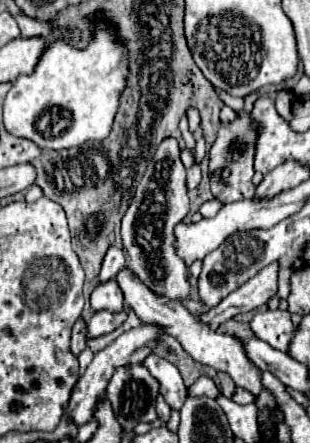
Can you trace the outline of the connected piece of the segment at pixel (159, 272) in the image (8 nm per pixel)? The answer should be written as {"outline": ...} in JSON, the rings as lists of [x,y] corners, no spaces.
{"outline":[[[164,138],[156,148],[156,154],[148,160],[146,172],[136,186],[134,198],[122,218],[122,242],[128,254],[128,268],[156,294],[170,300],[188,298],[188,268],[182,258],[176,256],[172,242],[172,230],[188,212],[186,170],[180,160],[180,146],[176,138]]]}

